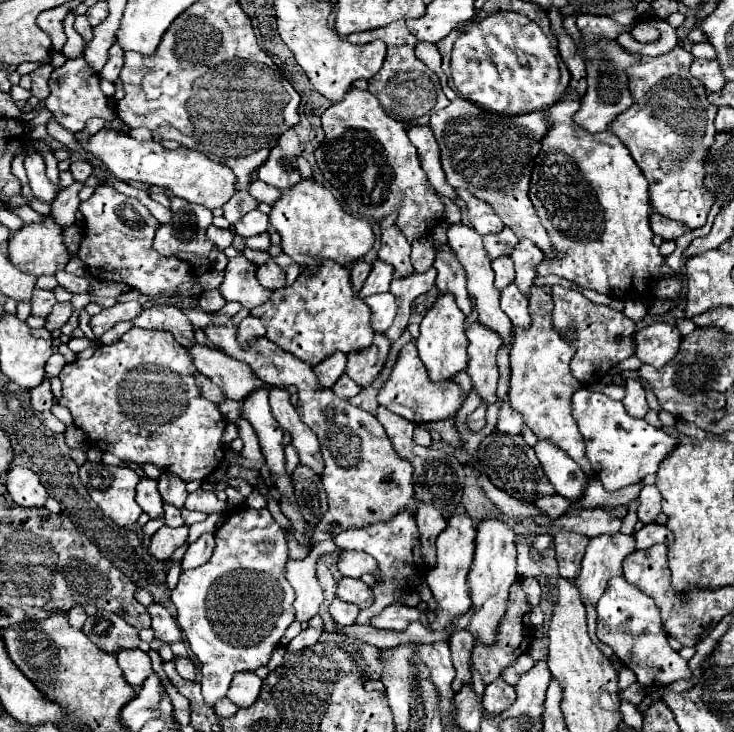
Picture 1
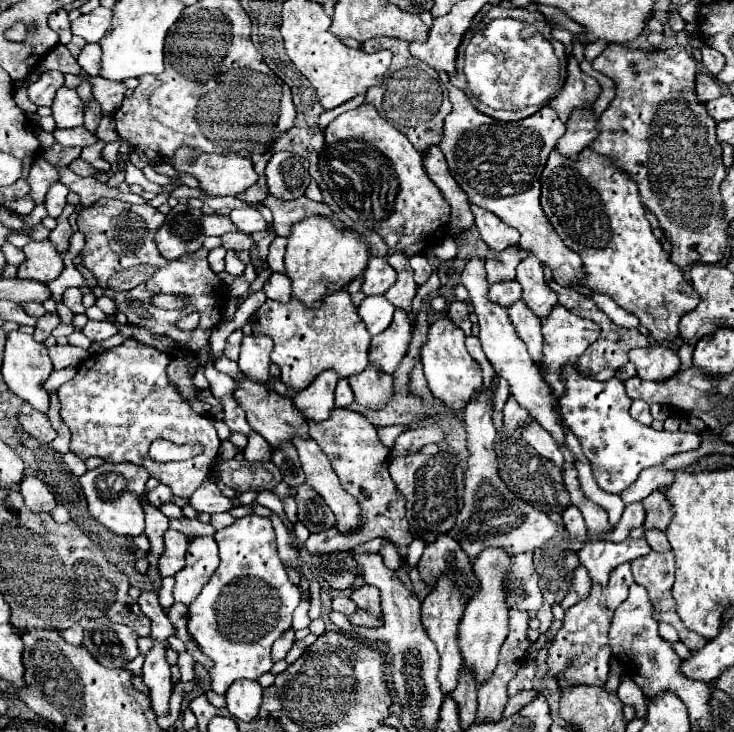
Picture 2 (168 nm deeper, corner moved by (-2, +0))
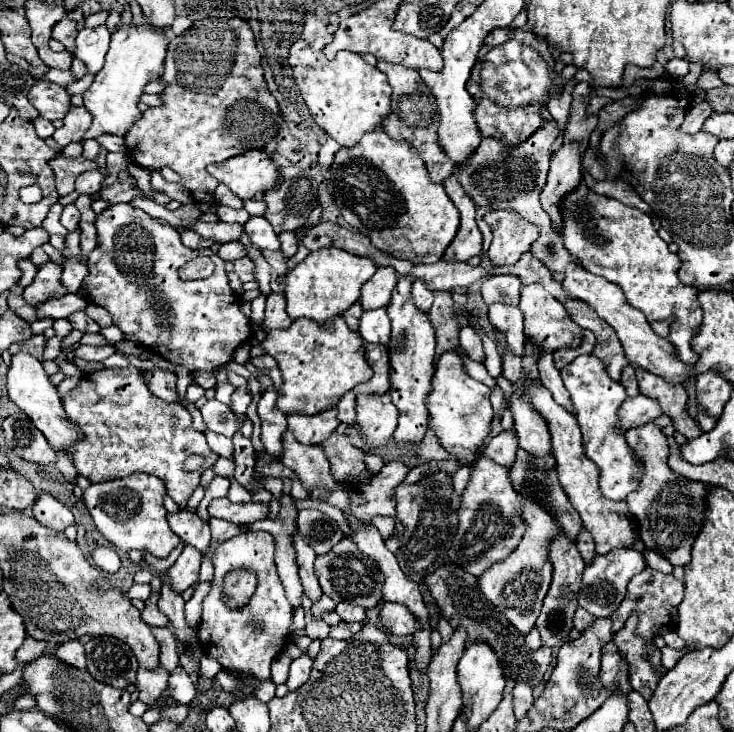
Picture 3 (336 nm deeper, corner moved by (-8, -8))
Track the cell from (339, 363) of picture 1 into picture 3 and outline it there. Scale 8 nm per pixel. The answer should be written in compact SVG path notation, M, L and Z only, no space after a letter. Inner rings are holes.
M335 406L313 416L297 412L287 416L287 422L289 422L289 430L293 430L295 438L303 444L321 444L323 438L327 438L327 434L331 434L331 430L339 426Z

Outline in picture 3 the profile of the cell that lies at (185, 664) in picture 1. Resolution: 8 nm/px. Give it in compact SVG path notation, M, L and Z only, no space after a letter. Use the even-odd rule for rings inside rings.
M177 666L173 670L173 674L169 676L169 688L171 688L171 696L179 702L179 704L191 704L195 698L195 688L191 678L187 676L187 672Z

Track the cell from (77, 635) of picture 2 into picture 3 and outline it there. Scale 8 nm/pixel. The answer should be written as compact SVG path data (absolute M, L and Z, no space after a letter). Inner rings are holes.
M71 640L71 642L61 644L55 650L55 656L59 656L59 660L63 660L71 666L85 668L85 650L83 650L83 644L79 644L79 640Z

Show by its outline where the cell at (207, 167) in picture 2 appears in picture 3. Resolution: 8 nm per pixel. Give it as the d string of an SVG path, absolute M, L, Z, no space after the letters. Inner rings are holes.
M253 150L249 154L239 154L237 158L213 164L211 174L243 202L247 202L275 186L279 180L277 170L279 168L265 152Z

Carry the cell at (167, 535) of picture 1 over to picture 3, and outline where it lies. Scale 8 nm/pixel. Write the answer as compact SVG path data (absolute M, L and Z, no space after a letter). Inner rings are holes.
M185 544L177 562L169 568L169 578L173 580L177 592L185 592L191 584L197 582L199 564L201 564L201 554L193 546Z

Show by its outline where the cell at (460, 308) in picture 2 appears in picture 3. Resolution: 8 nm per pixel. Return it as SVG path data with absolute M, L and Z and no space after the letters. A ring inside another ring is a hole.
M469 324L461 326L461 330L459 330L459 346L465 350L465 354L471 360L475 360L475 362L483 362L485 360L481 338L479 338L479 334Z

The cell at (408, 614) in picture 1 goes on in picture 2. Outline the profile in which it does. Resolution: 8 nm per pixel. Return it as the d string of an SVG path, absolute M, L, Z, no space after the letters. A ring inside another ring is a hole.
M357 610L349 616L349 622L353 626L365 626L365 628L377 628L381 626L381 618L373 618L371 614L367 614L365 610Z

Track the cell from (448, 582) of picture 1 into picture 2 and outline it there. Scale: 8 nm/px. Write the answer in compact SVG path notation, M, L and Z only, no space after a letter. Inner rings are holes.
M439 578L437 586L431 588L431 594L425 598L423 610L421 610L423 626L429 634L429 638L435 642L437 652L441 656L441 674L437 674L437 680L441 682L443 694L451 694L455 690L457 678L459 678L461 668L463 668L463 658L461 658L459 648L457 648L457 626L459 626L463 608L465 608L465 602L459 596L459 588L449 578Z

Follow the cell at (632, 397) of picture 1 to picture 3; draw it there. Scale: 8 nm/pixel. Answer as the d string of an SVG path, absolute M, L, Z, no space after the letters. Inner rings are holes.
M655 422L629 428L625 432L625 438L627 444L633 446L635 454L643 458L643 466L647 466L639 490L635 490L635 494L629 494L625 498L631 514L639 520L641 540L647 548L653 548L673 566L685 566L691 558L691 546L695 542L695 534L699 534L699 526L703 524L703 506L705 506L703 498L709 486L703 482L687 482L671 474L671 470L667 468L667 456L669 456L667 438Z

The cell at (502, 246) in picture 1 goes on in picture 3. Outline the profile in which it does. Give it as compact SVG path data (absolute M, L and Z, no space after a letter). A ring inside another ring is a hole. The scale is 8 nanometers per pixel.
M513 274L489 276L481 284L481 294L483 294L483 300L487 304L493 304L493 302L517 304L519 302L519 290L521 290L521 280Z

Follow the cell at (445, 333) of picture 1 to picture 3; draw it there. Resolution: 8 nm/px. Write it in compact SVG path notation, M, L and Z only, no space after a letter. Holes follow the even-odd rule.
M455 350L441 354L441 358L435 364L435 374L433 374L431 386L433 386L433 390L427 398L427 406L429 406L431 426L437 432L439 442L463 466L473 466L473 462L477 458L475 450L483 444L485 436L491 430L491 420L493 420L493 408L489 404L491 390L467 374L467 370L463 366L463 358Z

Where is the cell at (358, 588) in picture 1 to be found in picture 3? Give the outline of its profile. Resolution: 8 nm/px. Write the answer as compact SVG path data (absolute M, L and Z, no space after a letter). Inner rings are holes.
M383 602L379 610L379 620L383 628L395 636L407 636L411 634L411 630L415 630L415 618L411 618L411 612L399 604Z

